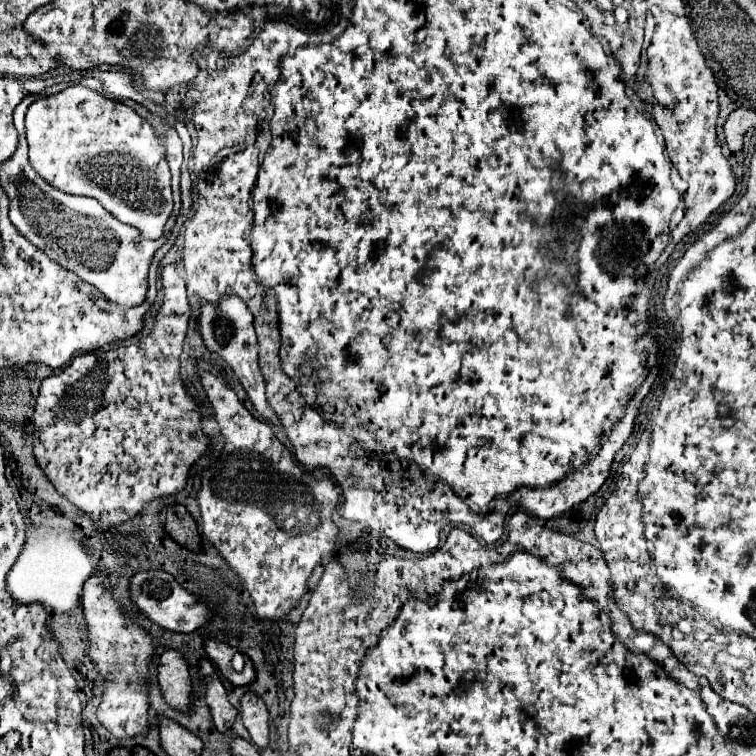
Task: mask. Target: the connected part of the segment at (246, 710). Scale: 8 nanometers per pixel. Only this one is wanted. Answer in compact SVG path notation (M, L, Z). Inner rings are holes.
M248 691L242 695L240 705L242 705L242 711L240 711L242 723L248 729L252 743L258 747L266 747L266 743L268 743L268 709L266 709L264 701L256 693Z

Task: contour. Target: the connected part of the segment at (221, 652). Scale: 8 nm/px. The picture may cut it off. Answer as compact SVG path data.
M206 639L202 647L204 647L204 653L206 653L206 657L210 659L210 663L216 665L216 667L220 669L220 673L222 673L228 681L232 681L234 685L248 685L248 683L254 681L254 667L252 667L252 665L250 665L250 675L240 675L240 673L236 673L236 671L230 667L230 659L232 659L232 655L236 653L234 647L224 645L224 643L218 643L218 641L214 641L214 639Z

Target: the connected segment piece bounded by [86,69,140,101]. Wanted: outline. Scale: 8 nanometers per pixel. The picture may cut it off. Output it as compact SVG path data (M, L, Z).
M92 69L92 71L86 71L86 75L94 77L94 79L100 79L102 89L104 89L106 95L116 95L120 99L136 99L136 101L140 101L136 89L130 85L128 73L124 73L124 71Z

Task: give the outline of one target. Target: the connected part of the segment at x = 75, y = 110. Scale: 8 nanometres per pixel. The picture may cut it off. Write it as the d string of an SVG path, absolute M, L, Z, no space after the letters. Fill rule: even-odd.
M70 85L70 87L66 87L66 89L60 91L60 93L54 93L54 95L48 95L48 97L40 97L40 99L36 99L30 107L32 107L32 109L28 109L28 113L26 113L26 139L28 139L28 147L30 147L30 165L34 167L36 173L40 173L50 185L58 187L58 189L64 191L64 193L94 197L94 199L100 201L102 207L104 207L106 211L110 211L118 221L138 227L140 233L142 233L146 239L158 239L158 237L162 237L164 223L166 223L166 219L168 219L170 213L172 213L170 169L168 169L168 163L166 163L166 159L164 159L164 147L162 147L162 145L158 143L158 139L154 137L154 129L152 129L152 125L150 125L146 119L142 119L134 109L126 107L124 103L120 103L120 101L116 101L116 99L110 99L110 97L106 97L106 95L100 95L97 91L81 85Z

